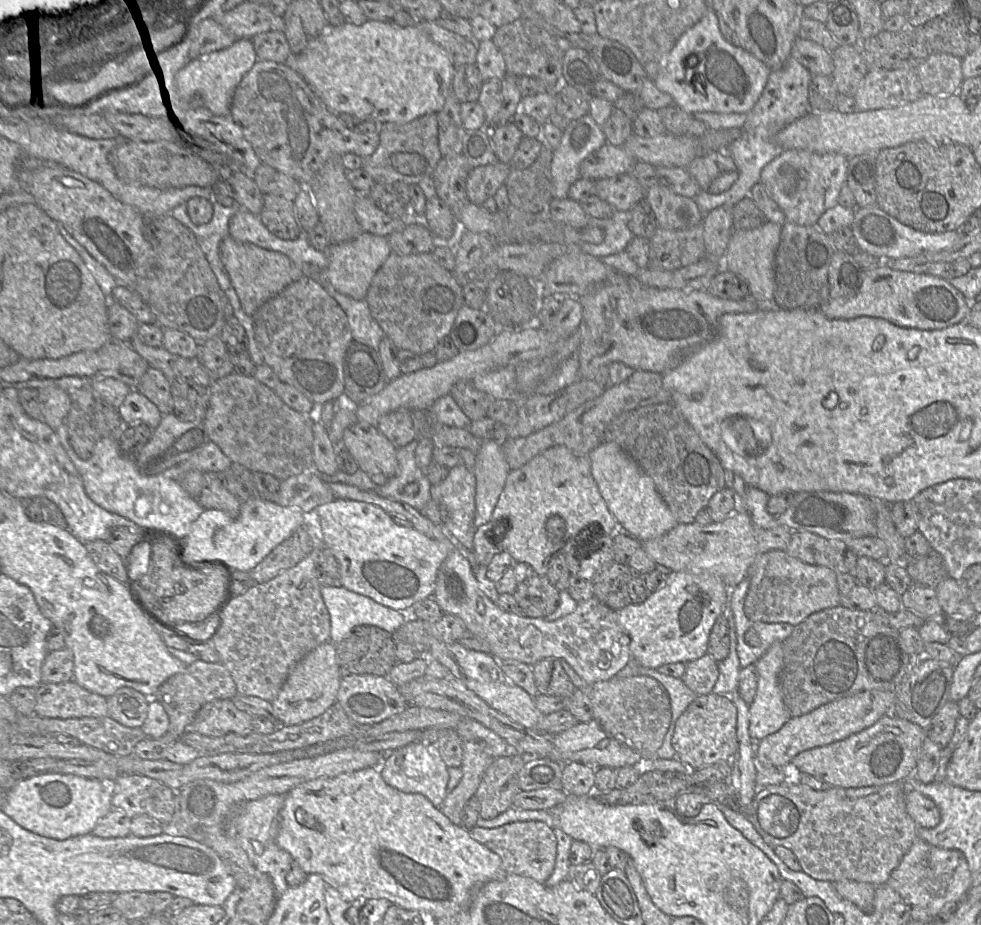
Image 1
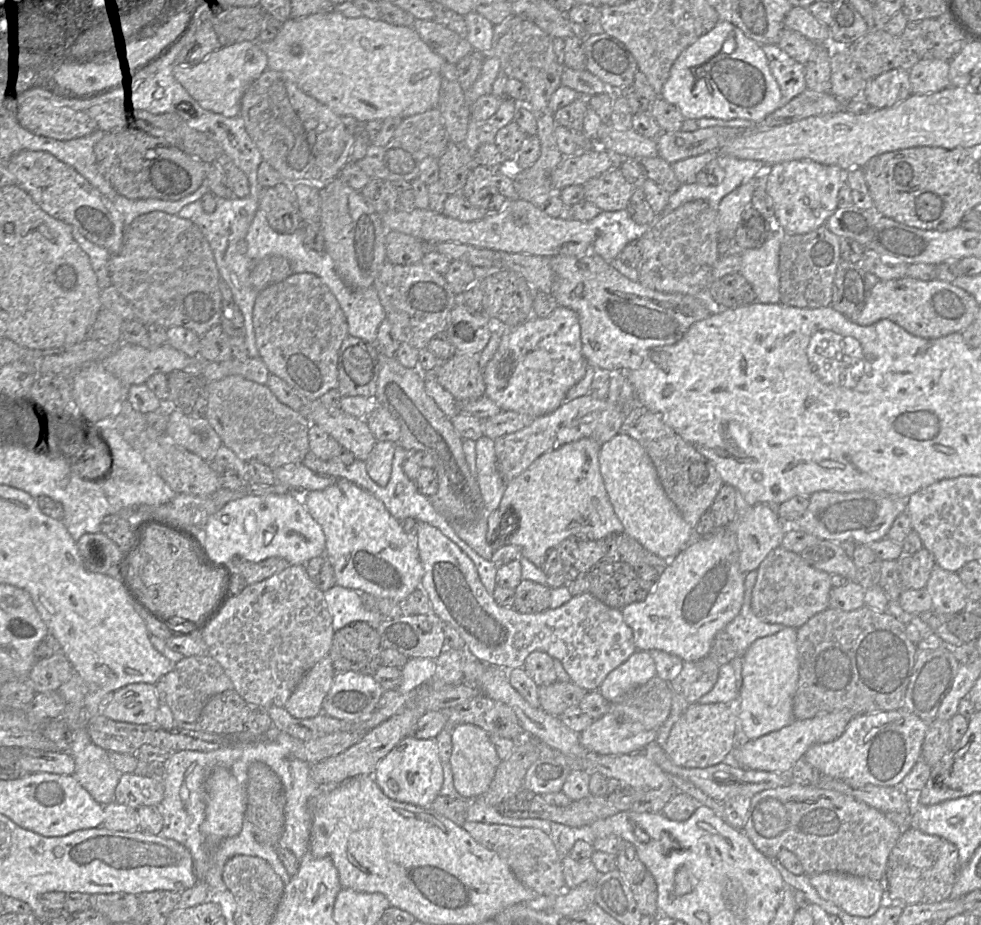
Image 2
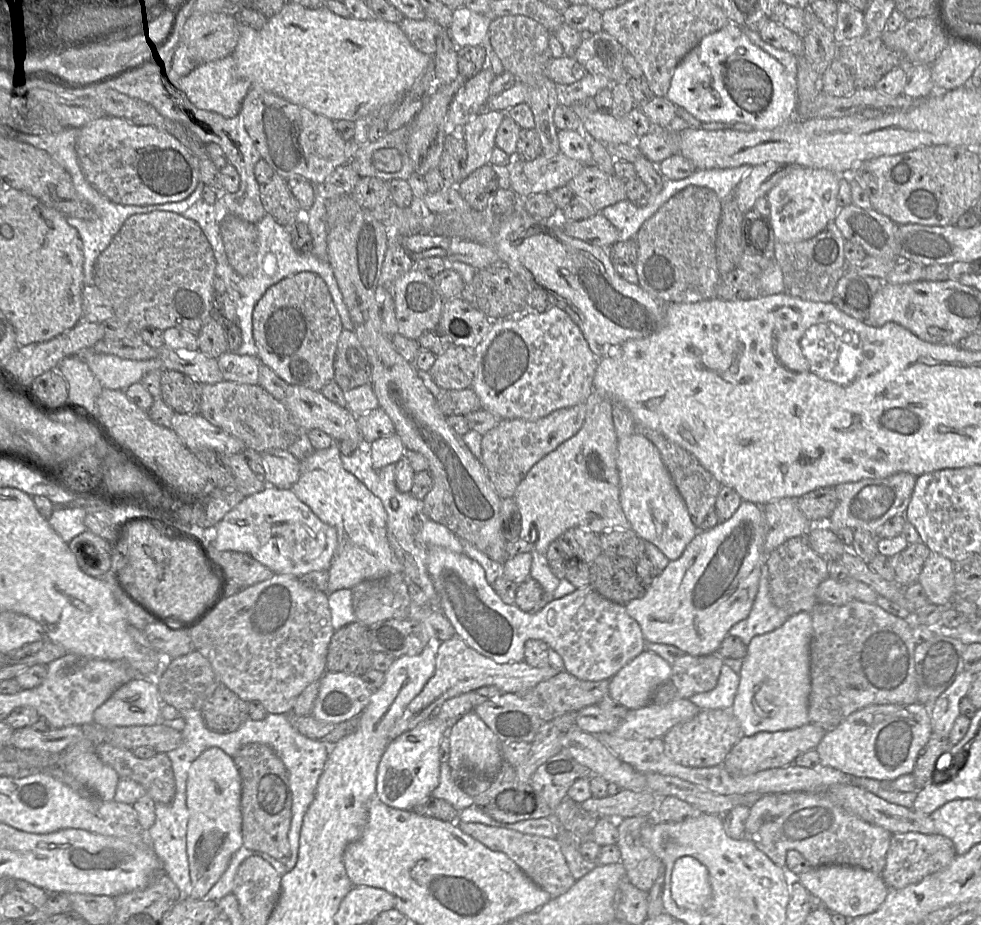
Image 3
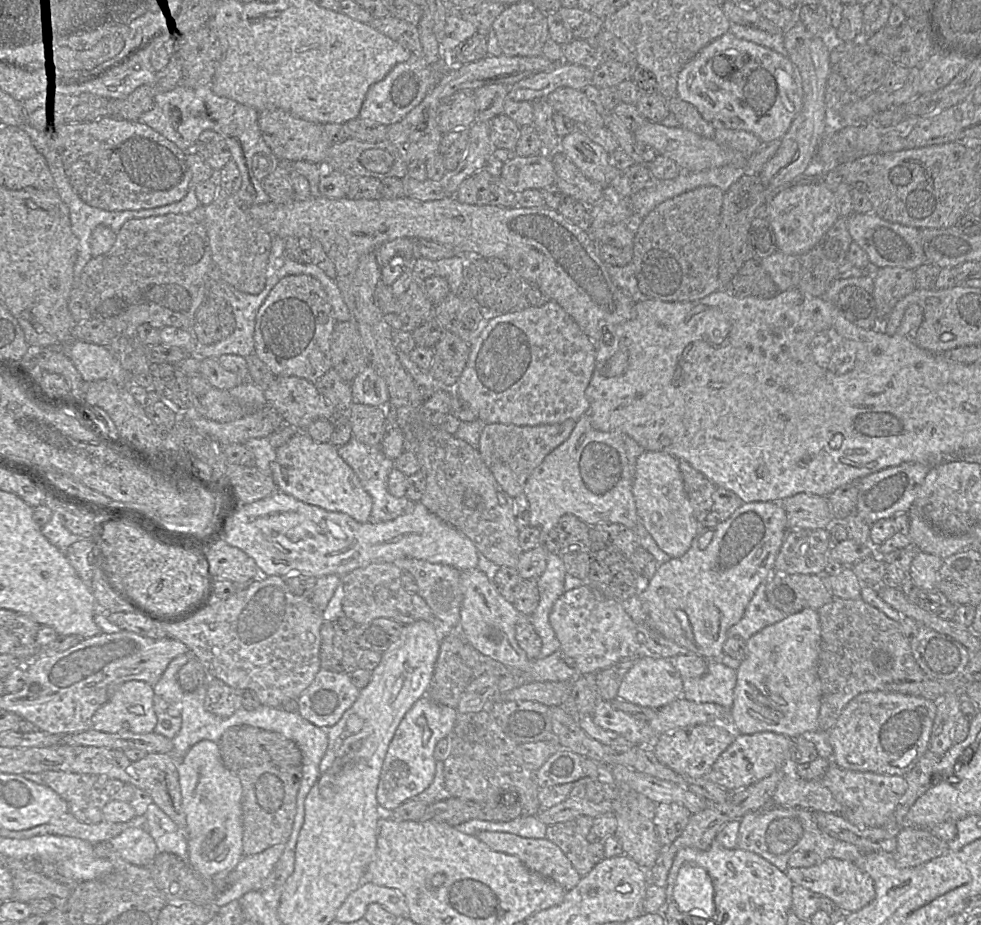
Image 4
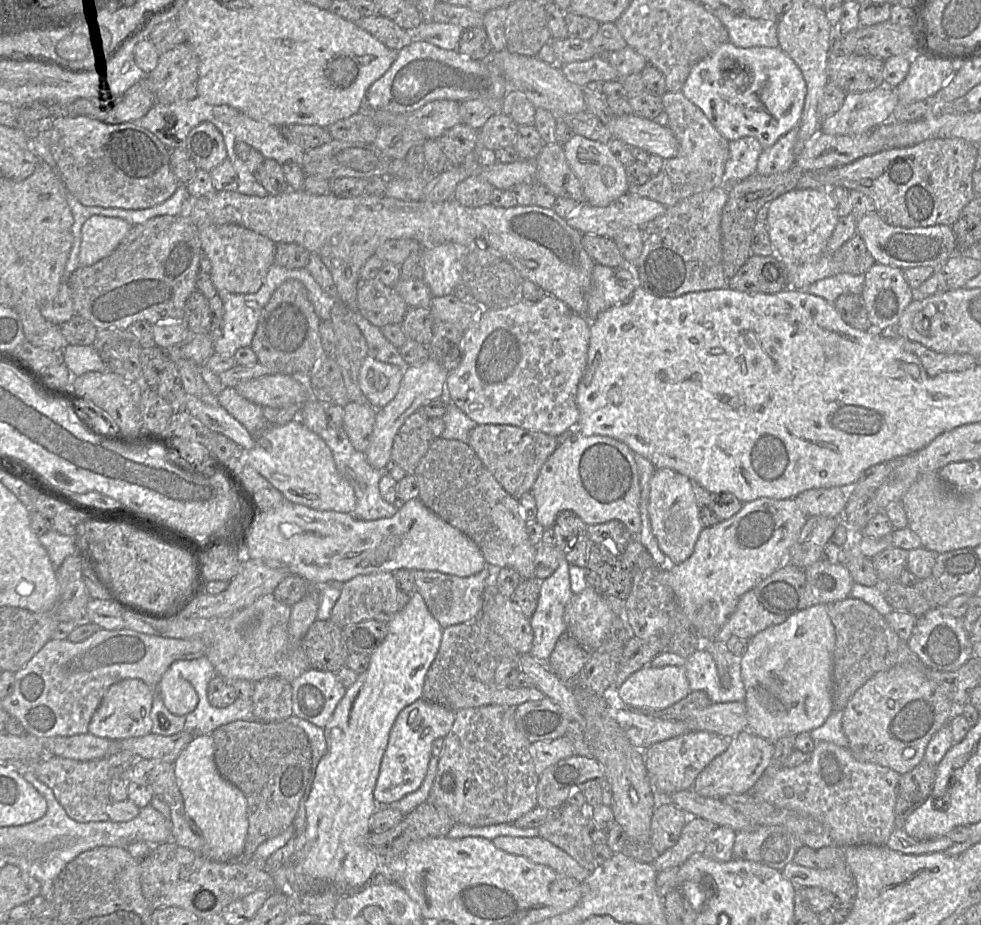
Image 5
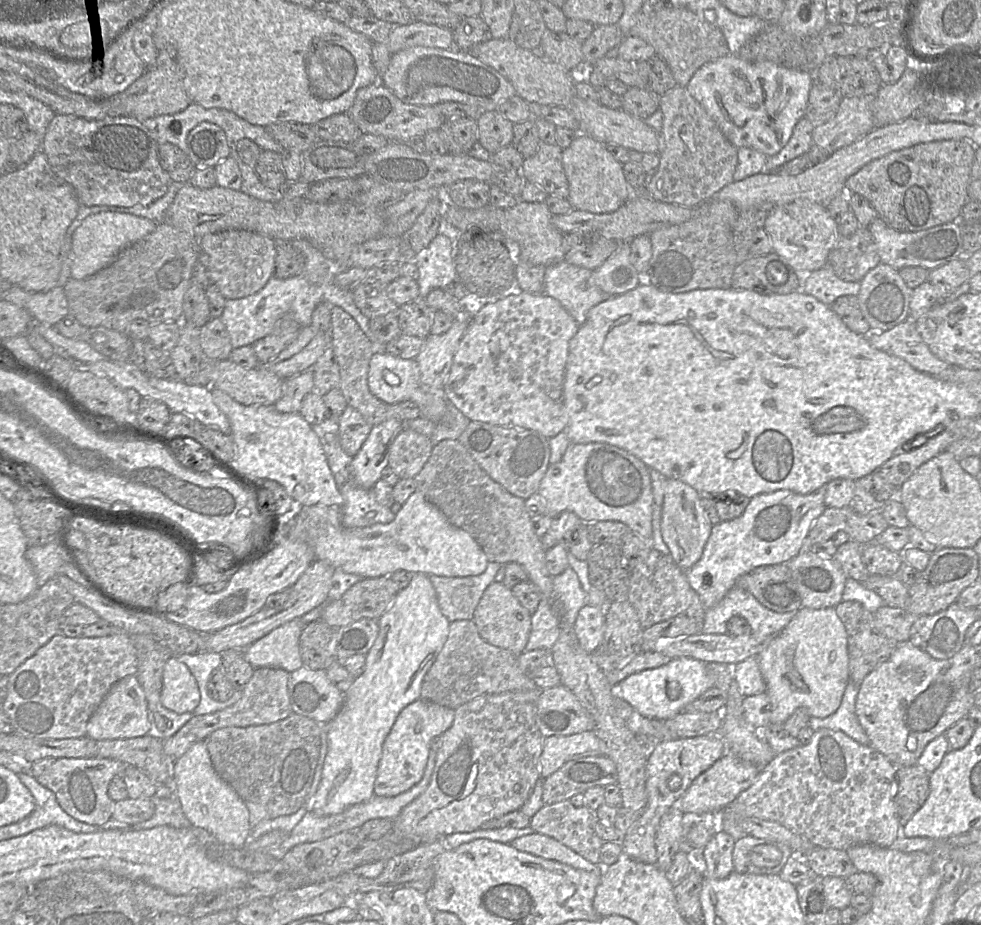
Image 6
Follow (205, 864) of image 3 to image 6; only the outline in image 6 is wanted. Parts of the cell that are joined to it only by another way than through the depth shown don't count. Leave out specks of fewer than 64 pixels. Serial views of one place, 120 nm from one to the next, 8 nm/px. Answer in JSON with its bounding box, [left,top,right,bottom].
[172,741,250,848]

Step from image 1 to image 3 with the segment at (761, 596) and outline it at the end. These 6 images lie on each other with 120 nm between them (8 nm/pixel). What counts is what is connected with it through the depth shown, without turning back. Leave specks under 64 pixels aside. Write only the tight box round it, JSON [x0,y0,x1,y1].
[766,537,829,616]

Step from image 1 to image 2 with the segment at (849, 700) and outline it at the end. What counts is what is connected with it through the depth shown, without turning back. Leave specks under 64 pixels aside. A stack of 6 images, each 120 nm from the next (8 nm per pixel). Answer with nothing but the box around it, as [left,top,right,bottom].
[730,711,854,774]

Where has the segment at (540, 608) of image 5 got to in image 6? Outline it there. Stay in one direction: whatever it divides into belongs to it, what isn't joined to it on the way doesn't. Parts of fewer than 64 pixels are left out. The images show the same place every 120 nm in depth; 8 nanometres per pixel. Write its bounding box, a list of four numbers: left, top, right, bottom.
[525,566,587,652]

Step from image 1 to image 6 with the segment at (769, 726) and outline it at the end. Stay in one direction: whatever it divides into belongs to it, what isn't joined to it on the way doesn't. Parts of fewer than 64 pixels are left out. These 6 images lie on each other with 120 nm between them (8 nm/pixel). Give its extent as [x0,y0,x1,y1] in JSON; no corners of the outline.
[756,608,849,725]

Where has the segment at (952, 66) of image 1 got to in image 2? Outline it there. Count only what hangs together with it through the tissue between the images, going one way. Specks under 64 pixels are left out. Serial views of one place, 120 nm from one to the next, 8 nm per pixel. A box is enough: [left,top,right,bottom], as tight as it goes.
[908,59,950,94]

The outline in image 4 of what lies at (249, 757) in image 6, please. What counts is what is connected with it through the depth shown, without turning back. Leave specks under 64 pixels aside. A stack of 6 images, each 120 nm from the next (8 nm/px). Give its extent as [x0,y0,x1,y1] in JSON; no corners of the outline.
[217,726,302,855]

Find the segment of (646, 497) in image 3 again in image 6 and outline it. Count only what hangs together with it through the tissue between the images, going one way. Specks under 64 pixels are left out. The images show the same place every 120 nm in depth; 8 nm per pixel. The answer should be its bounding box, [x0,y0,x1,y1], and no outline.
[661,478,712,570]

